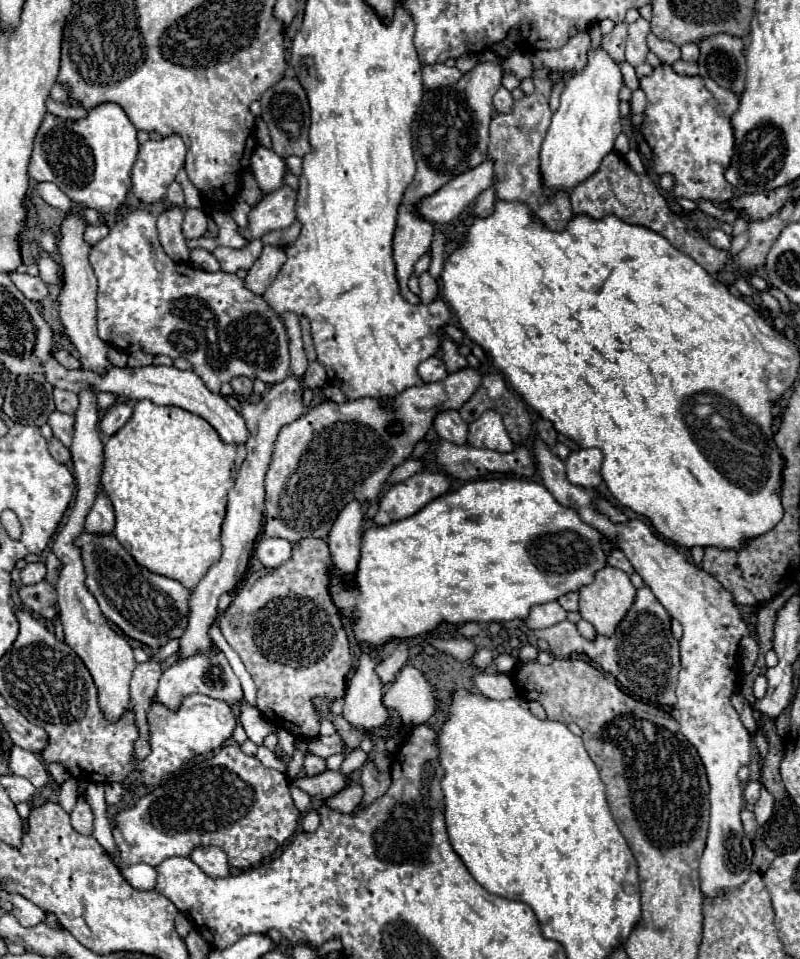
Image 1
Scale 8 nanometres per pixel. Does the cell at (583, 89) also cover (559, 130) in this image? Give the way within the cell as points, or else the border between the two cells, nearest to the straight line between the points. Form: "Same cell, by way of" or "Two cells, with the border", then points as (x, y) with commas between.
Same cell, by way of (561, 128)

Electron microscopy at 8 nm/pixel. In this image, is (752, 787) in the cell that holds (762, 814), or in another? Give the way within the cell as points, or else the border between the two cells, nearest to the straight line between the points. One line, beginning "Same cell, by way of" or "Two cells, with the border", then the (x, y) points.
Two cells, with the border (751, 807), (757, 803), (757, 800), (759, 800), (762, 787)

